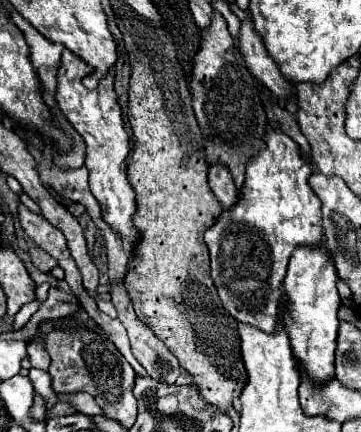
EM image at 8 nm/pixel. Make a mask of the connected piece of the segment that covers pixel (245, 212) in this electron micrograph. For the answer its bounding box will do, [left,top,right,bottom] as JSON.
[205,130,325,334]

